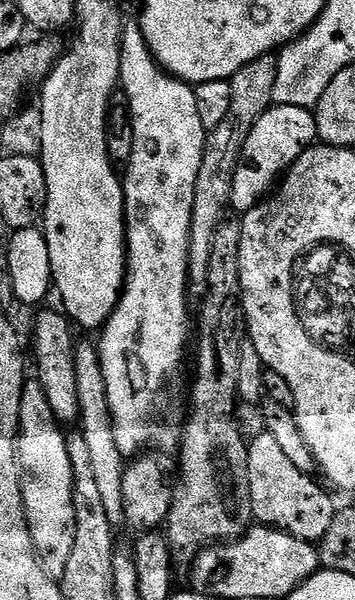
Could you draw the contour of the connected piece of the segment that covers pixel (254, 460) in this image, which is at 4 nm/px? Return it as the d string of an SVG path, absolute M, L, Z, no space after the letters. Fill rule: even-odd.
M257 432L256 437L248 440L246 458L248 489L255 523L265 528L276 528L299 540L318 542L330 528L330 522L334 522L338 511L338 504L332 501L333 493L315 475L293 466L269 432Z

